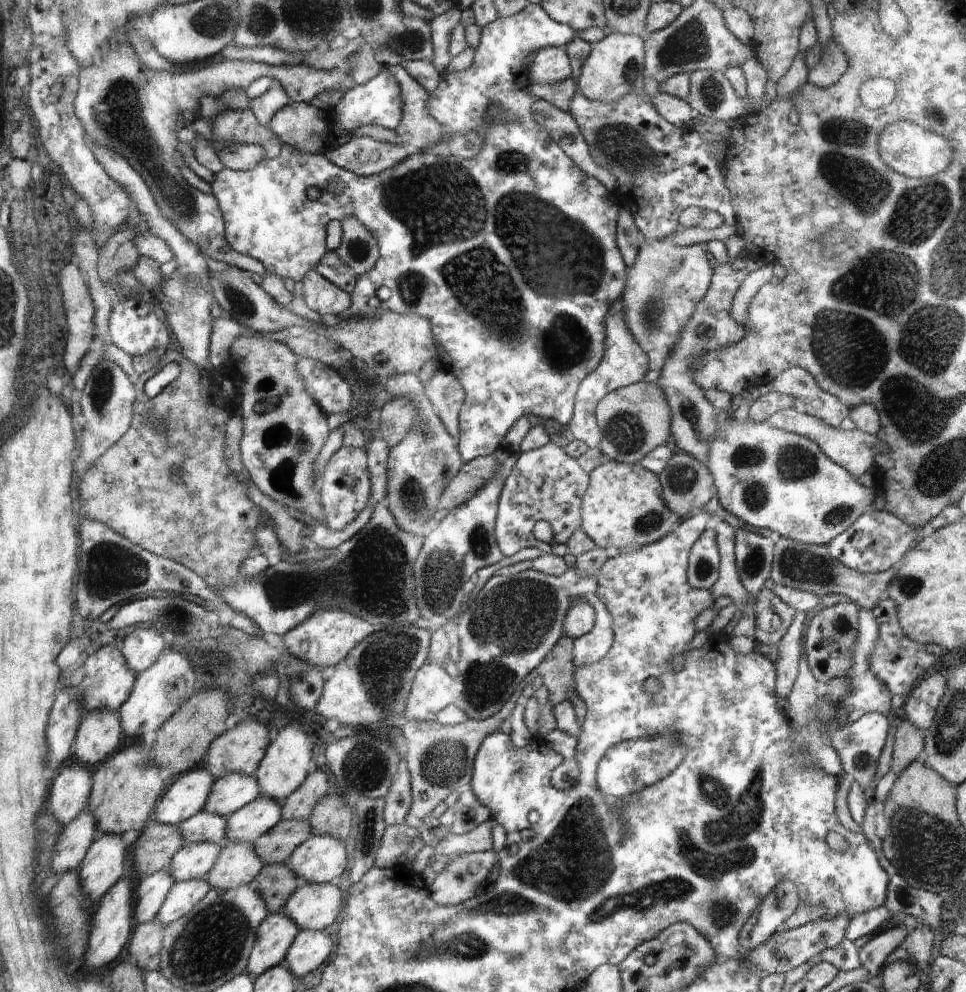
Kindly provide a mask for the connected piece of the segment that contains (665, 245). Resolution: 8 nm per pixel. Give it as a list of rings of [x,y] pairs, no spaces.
[[[724,222],[715,229],[679,225],[678,230],[672,233],[670,238],[652,241],[651,243],[647,243],[642,238],[635,263],[628,273],[627,292],[624,293],[620,304],[623,308],[624,322],[627,323],[628,330],[631,331],[650,358],[650,372],[643,378],[647,383],[658,384],[659,378],[662,376],[663,366],[670,354],[674,352],[675,342],[682,336],[687,322],[694,316],[696,305],[702,303],[704,294],[707,294],[708,286],[711,286],[712,268],[710,268],[710,262],[708,262],[708,256],[706,256],[707,243],[710,241],[723,242],[730,235],[738,232],[737,226]]]

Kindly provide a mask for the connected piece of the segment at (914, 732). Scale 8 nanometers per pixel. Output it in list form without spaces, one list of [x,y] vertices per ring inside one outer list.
[[[902,717],[897,726],[895,740],[893,742],[893,762],[891,768],[896,774],[900,774],[925,748],[925,736],[915,724]]]

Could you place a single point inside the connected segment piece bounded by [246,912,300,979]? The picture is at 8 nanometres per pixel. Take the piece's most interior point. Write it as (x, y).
(277, 935)

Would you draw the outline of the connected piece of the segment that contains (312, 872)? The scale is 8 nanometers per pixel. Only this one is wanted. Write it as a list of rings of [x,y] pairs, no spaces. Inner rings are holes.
[[[312,834],[295,849],[287,864],[301,883],[330,883],[348,866],[344,845],[333,836]]]

